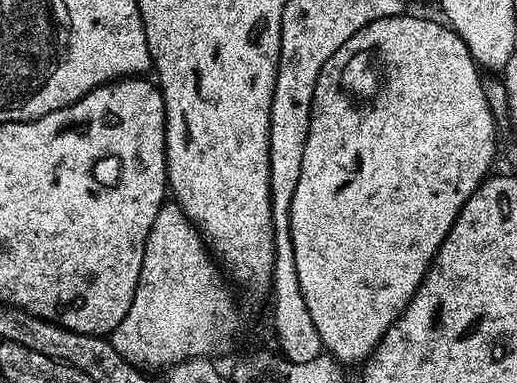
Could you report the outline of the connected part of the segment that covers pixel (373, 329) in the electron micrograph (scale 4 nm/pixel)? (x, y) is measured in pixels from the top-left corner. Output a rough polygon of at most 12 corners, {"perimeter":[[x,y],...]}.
{"perimeter":[[386,17],[321,67],[291,242],[366,362],[495,161],[469,47]]}

